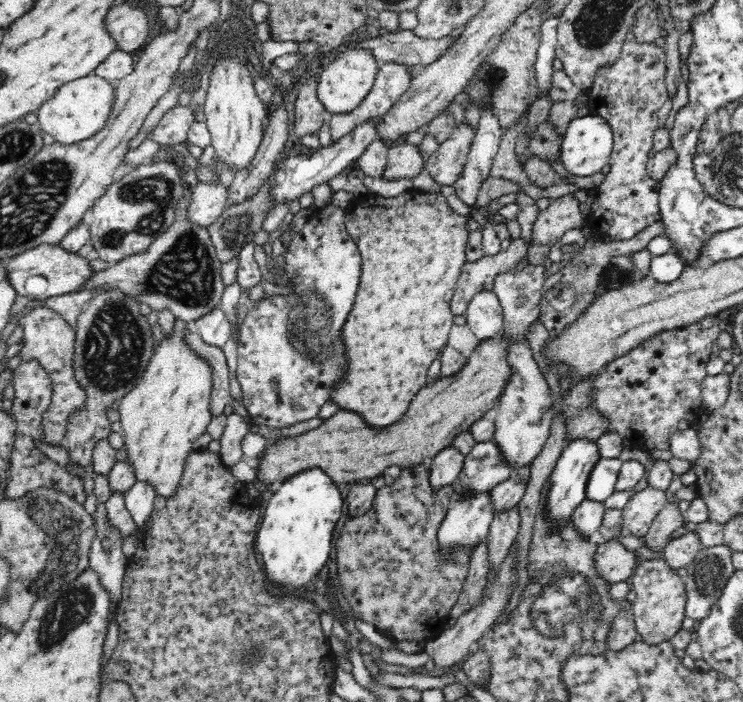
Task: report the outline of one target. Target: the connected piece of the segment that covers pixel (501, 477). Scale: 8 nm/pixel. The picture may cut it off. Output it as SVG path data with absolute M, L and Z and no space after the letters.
M496 441L477 442L464 458L462 470L454 484L455 493L483 493L508 480L512 475L510 463L504 459Z

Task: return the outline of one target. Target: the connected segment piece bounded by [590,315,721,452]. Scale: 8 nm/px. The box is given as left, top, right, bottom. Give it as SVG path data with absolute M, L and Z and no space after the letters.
M708 315L701 321L690 323L685 327L662 330L604 366L604 369L594 377L590 405L594 411L600 411L604 417L610 419L606 432L621 434L623 446L626 448L640 448L646 452L653 448L668 450L669 436L673 432L690 428L698 416L698 408L702 406L701 382L707 375L706 362L716 348L721 333L718 323L716 315Z

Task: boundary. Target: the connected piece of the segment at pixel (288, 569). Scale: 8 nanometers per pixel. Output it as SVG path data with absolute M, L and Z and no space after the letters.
M318 467L303 470L287 478L281 482L279 490L274 494L267 494L263 517L257 530L256 549L257 554L264 559L262 573L268 576L273 586L281 588L282 594L282 590L298 590L304 587L324 568L332 550L332 534L336 522L342 516L342 508L344 498L340 495L338 484Z

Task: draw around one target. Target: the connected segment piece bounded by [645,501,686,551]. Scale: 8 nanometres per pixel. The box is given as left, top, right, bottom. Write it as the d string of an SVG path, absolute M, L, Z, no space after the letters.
M678 501L666 503L654 518L654 522L651 522L649 534L645 537L646 547L652 551L662 551L674 530L684 526L685 522L684 513L680 512L680 508L678 508Z

